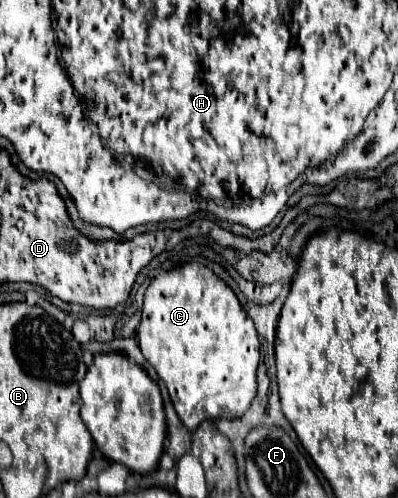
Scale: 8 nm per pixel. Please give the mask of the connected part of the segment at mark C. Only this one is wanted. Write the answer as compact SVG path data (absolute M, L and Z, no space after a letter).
M186 263L160 273L144 293L142 321L138 329L142 355L168 387L174 409L190 431L196 431L206 419L240 417L250 407L256 395L256 369L260 363L258 335L234 291L208 267Z

